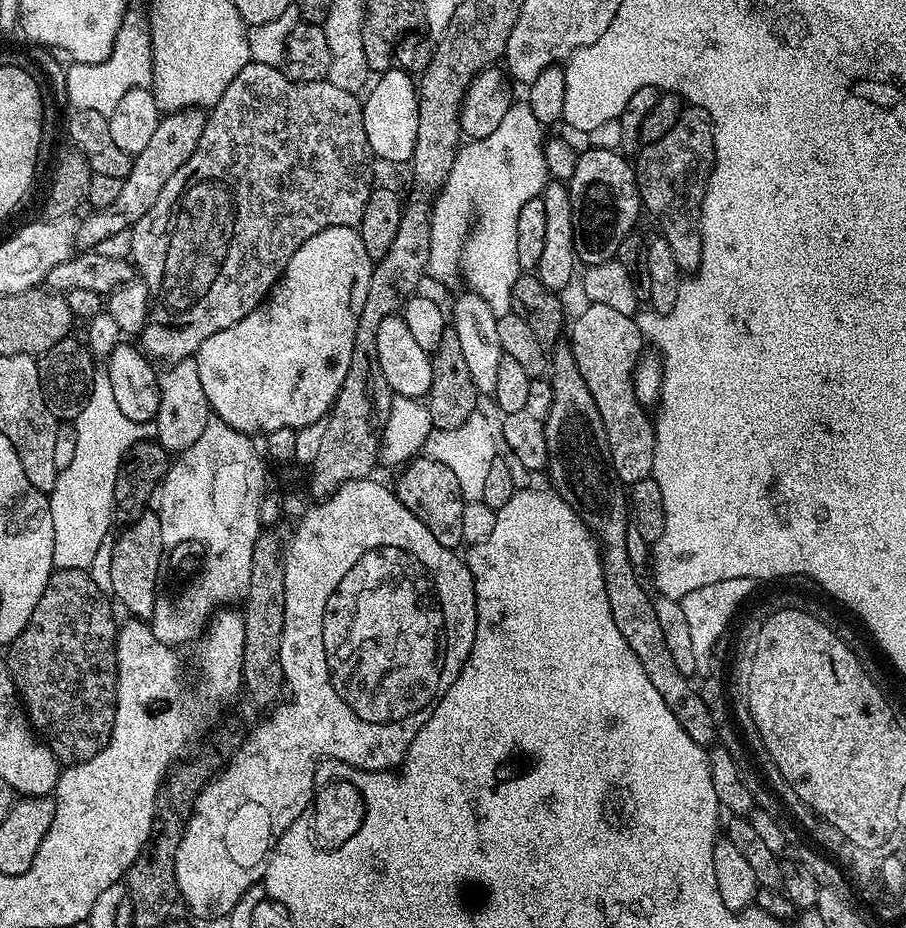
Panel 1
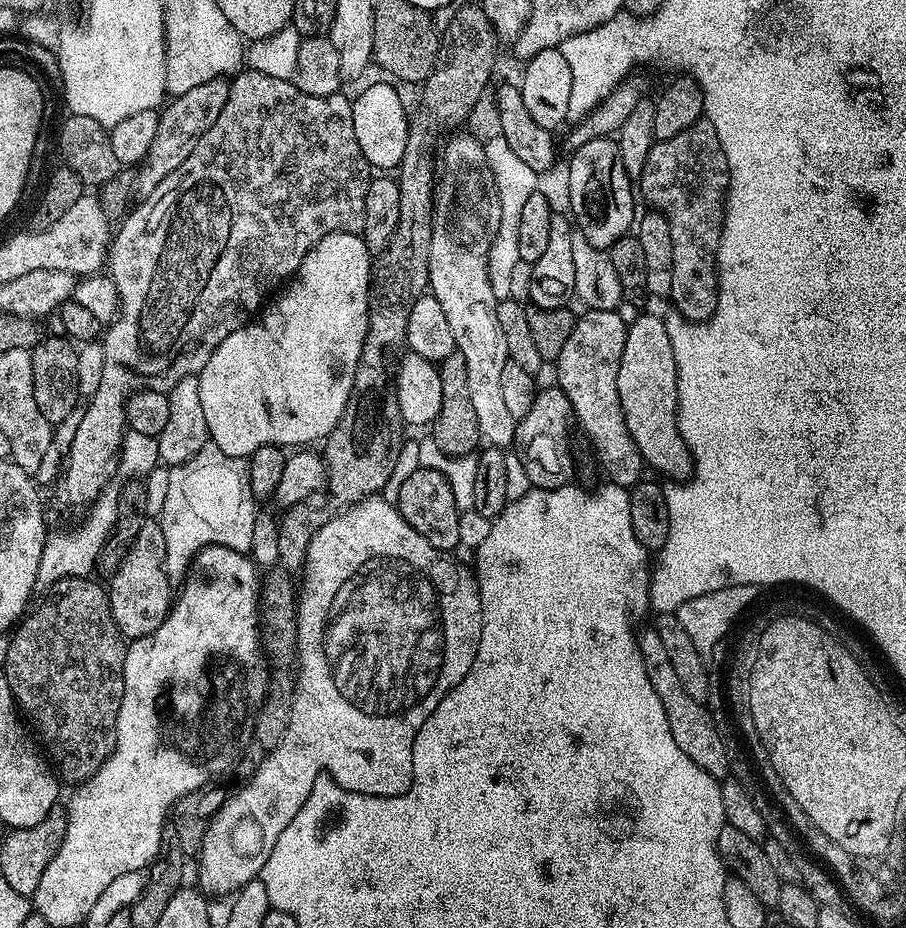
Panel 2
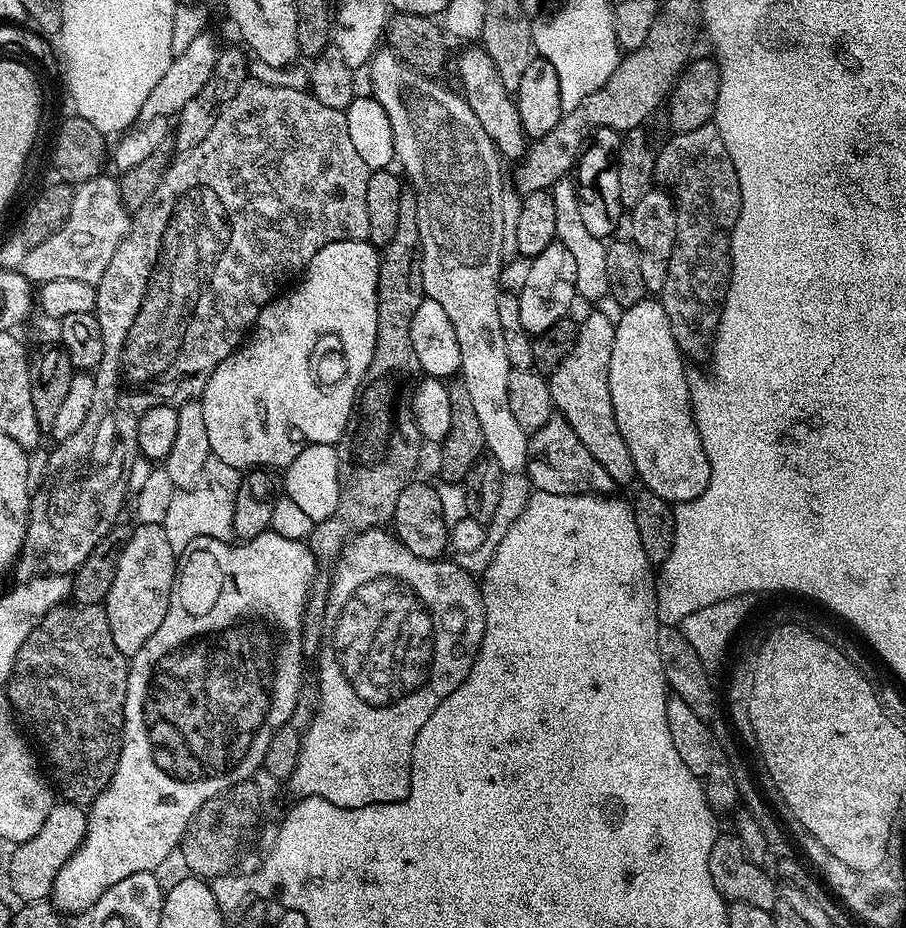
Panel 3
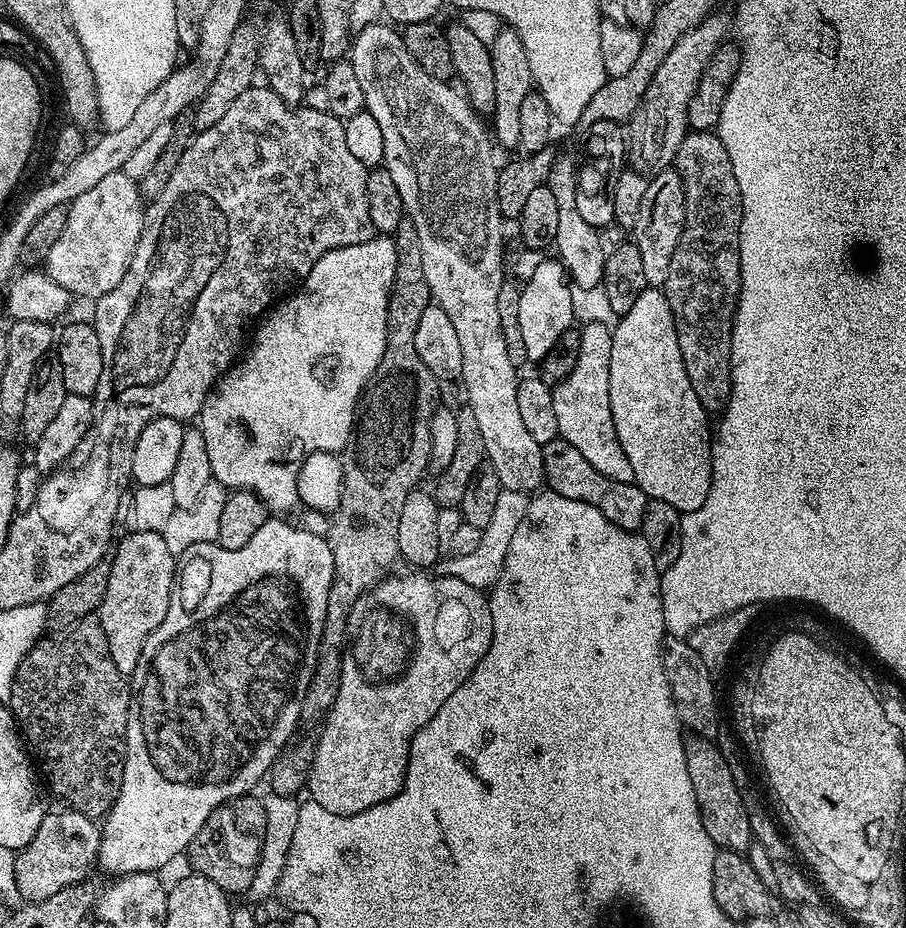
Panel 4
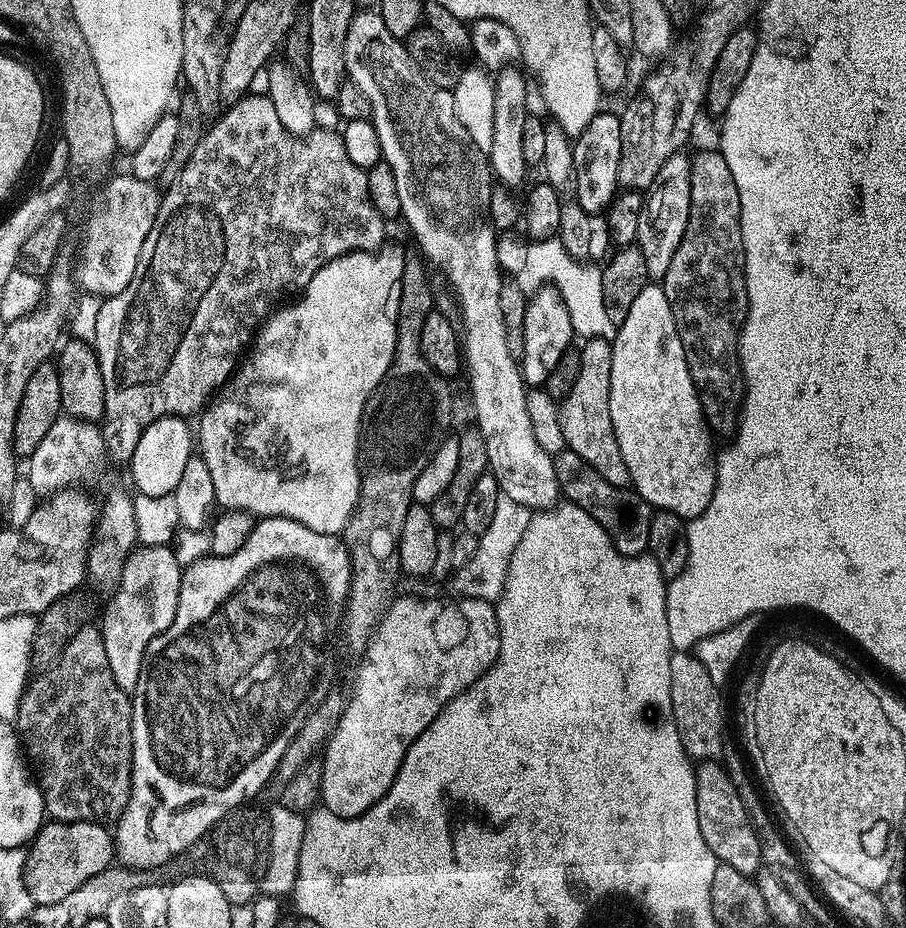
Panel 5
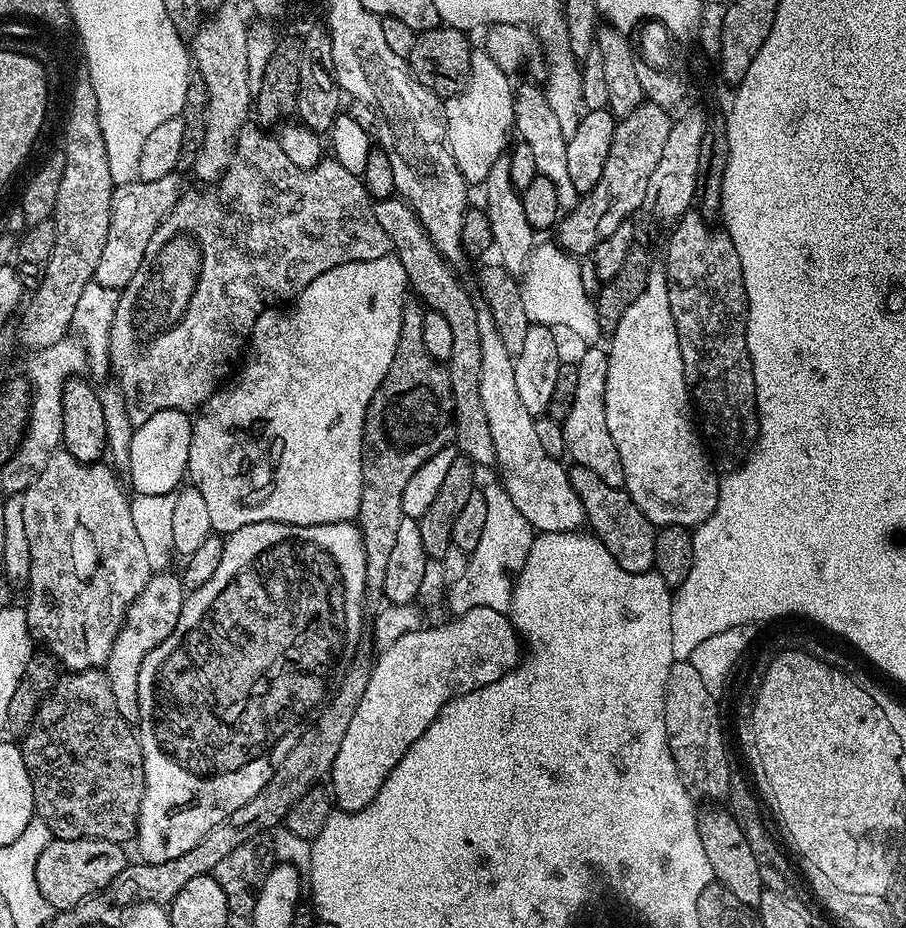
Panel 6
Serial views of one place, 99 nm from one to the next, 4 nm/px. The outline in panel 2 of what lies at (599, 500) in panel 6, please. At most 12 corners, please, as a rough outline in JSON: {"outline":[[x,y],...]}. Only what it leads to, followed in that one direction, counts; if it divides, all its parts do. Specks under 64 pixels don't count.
{"outline":[[541,387],[516,422],[514,451],[533,488],[574,480],[564,464],[570,398]]}

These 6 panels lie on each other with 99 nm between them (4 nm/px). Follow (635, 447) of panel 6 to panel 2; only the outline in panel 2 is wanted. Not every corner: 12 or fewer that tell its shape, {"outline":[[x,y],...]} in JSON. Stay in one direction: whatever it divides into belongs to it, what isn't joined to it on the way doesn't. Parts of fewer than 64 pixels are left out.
{"outline":[[661,317],[628,325],[618,398],[645,465],[687,480],[674,346]]}

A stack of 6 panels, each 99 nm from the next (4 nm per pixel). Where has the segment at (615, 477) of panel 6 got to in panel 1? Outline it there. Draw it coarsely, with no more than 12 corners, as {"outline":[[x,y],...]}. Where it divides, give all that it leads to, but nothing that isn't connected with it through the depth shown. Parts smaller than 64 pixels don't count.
{"outline":[[588,304],[574,362],[625,486],[651,476],[653,417],[634,394],[646,348],[633,317]]}

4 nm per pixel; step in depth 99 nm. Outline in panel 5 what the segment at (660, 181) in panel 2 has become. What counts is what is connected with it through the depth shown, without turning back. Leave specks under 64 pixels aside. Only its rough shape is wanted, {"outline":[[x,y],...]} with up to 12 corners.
{"outline":[[691,157],[690,218],[662,287],[713,437],[744,407],[740,199]]}

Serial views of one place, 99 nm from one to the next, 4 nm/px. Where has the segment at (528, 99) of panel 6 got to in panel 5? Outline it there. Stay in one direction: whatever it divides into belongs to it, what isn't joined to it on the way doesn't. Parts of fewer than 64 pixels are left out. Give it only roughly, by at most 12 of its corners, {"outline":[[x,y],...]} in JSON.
{"outline":[[545,123],[543,179],[562,202],[558,237],[578,261],[610,248],[603,215],[576,201],[573,141]]}

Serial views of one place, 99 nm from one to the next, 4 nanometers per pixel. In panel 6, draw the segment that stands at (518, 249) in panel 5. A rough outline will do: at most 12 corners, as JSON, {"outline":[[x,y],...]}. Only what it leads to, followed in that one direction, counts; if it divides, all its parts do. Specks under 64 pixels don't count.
{"outline":[[535,245],[520,278],[529,323],[602,333],[579,264]]}

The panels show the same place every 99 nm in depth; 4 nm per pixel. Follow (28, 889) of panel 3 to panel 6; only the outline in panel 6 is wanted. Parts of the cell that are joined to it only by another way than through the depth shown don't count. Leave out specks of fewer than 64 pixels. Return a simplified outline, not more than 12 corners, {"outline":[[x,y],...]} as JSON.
{"outline":[[49,840],[34,870],[53,910],[78,906],[122,874],[121,845]]}

